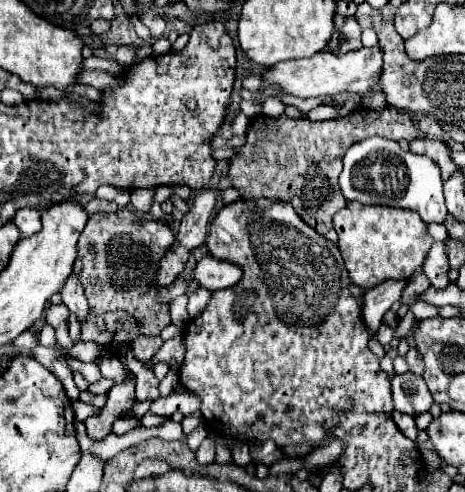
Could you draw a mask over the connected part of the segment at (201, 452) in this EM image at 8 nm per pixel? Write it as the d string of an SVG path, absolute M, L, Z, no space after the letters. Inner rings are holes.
M206 438L202 444L200 444L200 448L196 450L196 460L200 462L200 464L212 464L214 462L214 444Z

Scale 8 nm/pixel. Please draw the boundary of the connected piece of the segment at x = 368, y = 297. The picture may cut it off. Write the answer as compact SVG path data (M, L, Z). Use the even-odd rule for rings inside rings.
M386 280L378 284L372 290L364 292L364 304L362 304L362 322L370 332L376 332L380 328L382 316L390 310L394 302L400 300L402 288L406 286L406 280Z

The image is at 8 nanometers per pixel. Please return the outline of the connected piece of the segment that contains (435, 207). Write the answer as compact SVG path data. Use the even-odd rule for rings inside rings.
M366 138L348 148L344 154L344 170L340 172L340 188L346 200L372 200L372 204L410 208L428 222L444 222L446 204L442 196L440 168L428 156L402 152L398 142L386 138Z

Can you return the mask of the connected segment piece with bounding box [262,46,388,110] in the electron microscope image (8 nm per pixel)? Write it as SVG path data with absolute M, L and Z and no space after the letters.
M360 48L352 50L346 54L334 54L328 50L322 50L314 54L312 58L302 58L302 60L286 60L274 64L274 68L262 70L262 88L266 84L278 84L282 92L298 96L298 98L320 98L320 96L334 96L340 92L356 92L360 96L368 96L362 106L372 108L372 110L382 110L386 108L386 100L382 90L378 88L378 78L382 70L382 52L380 48Z

